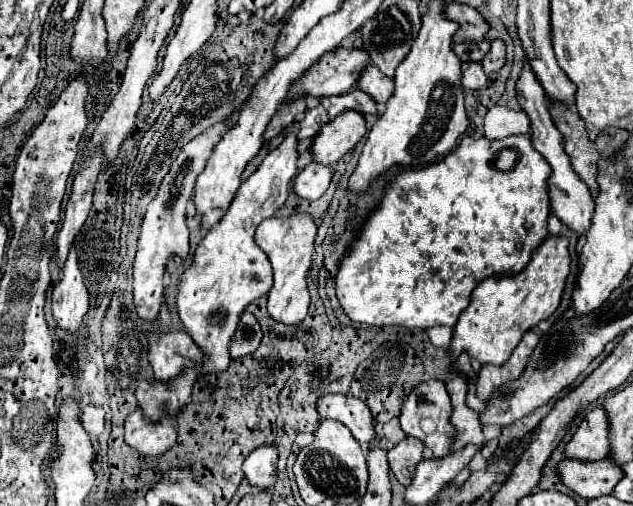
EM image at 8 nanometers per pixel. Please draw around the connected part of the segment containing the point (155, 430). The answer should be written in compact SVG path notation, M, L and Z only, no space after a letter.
M135 409L125 419L125 443L149 457L163 455L177 441L177 431L173 421L161 421L161 425L145 425L141 421L141 411Z

